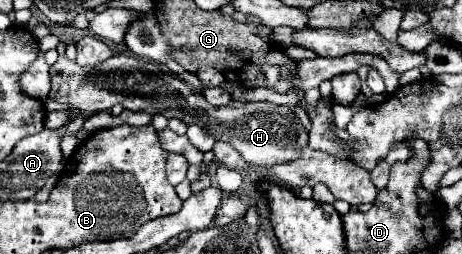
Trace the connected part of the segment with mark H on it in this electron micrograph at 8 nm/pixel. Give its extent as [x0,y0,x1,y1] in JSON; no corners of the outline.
[49,55,307,165]

